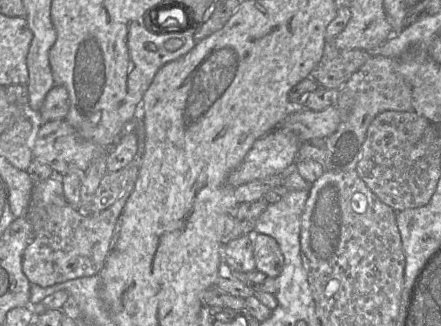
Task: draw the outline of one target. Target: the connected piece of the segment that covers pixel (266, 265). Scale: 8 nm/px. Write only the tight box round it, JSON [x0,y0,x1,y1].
[253,234,284,278]

